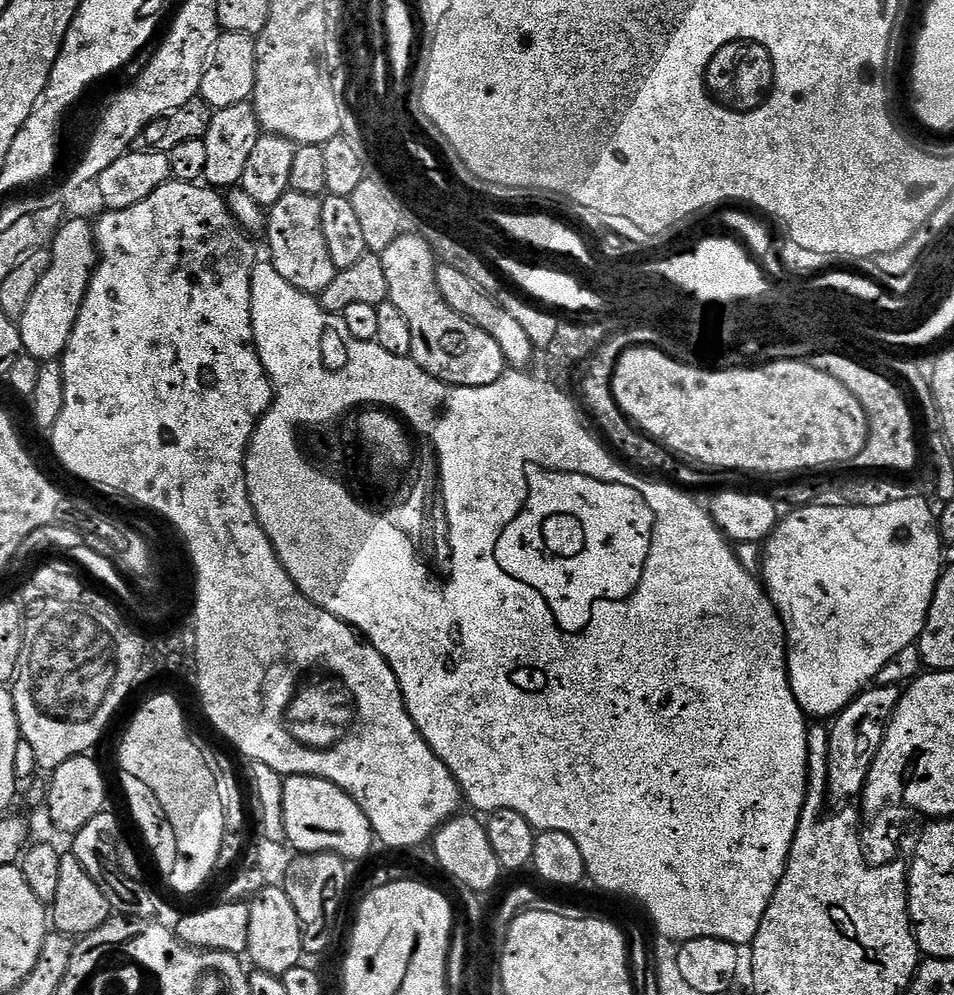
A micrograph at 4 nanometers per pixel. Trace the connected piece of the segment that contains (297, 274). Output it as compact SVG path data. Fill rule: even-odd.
M287 192L266 212L268 228L268 252L270 262L290 286L306 294L319 297L330 282L334 282L337 270L326 247L326 234L322 230L322 199L310 194Z

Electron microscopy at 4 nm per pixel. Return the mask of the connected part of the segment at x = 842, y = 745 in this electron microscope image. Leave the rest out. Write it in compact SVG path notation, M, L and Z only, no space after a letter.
M869 686L855 696L831 721L828 728L828 787L826 796L829 801L844 800L840 802L852 802L852 799L859 797L864 791L864 784L868 781L870 766L874 766L874 758L884 741L884 735L888 729L890 718L900 701L900 688L894 686Z

